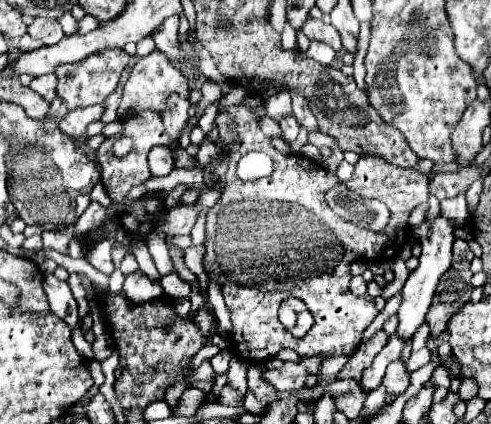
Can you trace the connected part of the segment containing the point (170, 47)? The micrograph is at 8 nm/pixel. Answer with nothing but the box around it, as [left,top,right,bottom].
[151,16,185,58]

